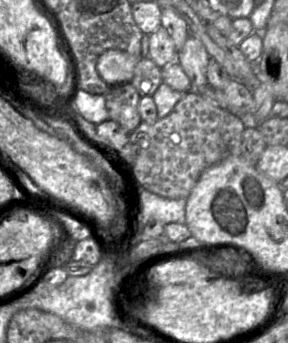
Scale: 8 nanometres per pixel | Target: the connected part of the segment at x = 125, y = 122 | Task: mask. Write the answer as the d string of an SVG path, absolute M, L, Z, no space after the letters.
M131 83L110 87L104 95L109 119L131 133L141 123L138 104L141 96Z

